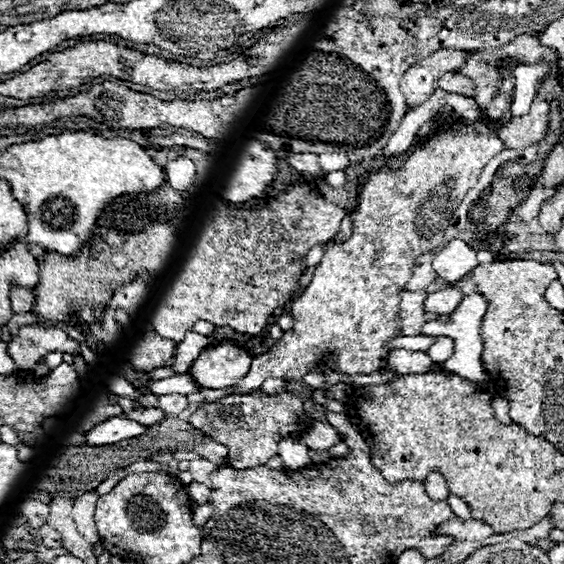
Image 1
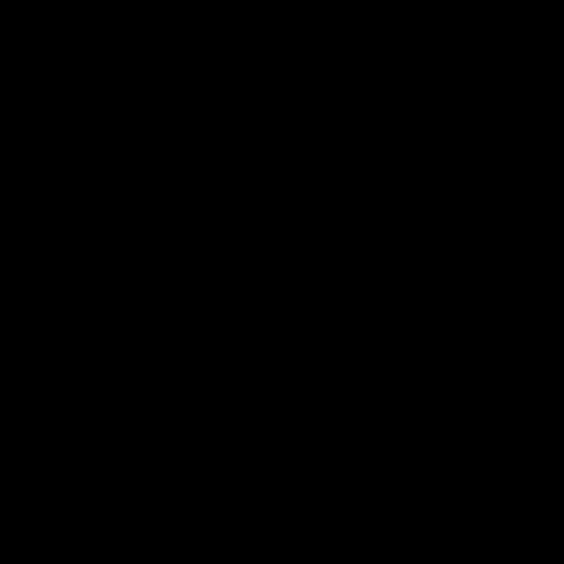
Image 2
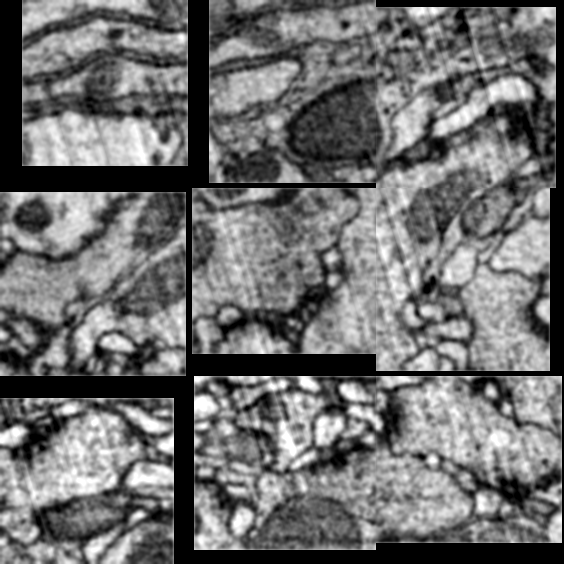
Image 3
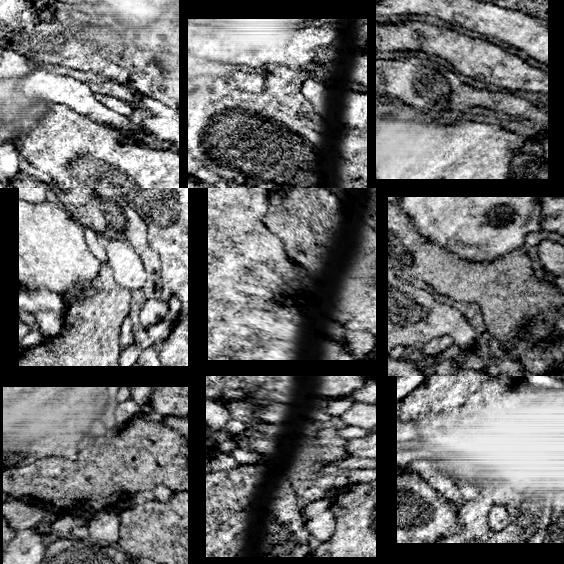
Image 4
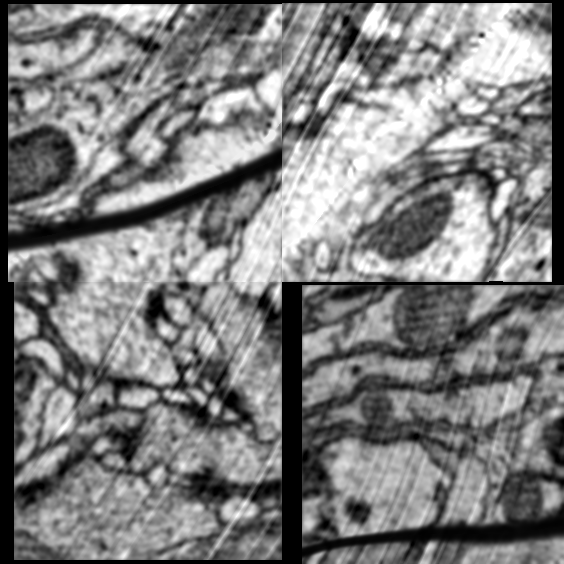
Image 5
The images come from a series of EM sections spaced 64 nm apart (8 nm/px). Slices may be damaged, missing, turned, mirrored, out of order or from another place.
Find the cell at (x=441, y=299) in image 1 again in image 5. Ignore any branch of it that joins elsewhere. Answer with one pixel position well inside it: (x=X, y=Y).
(x=178, y=311)

